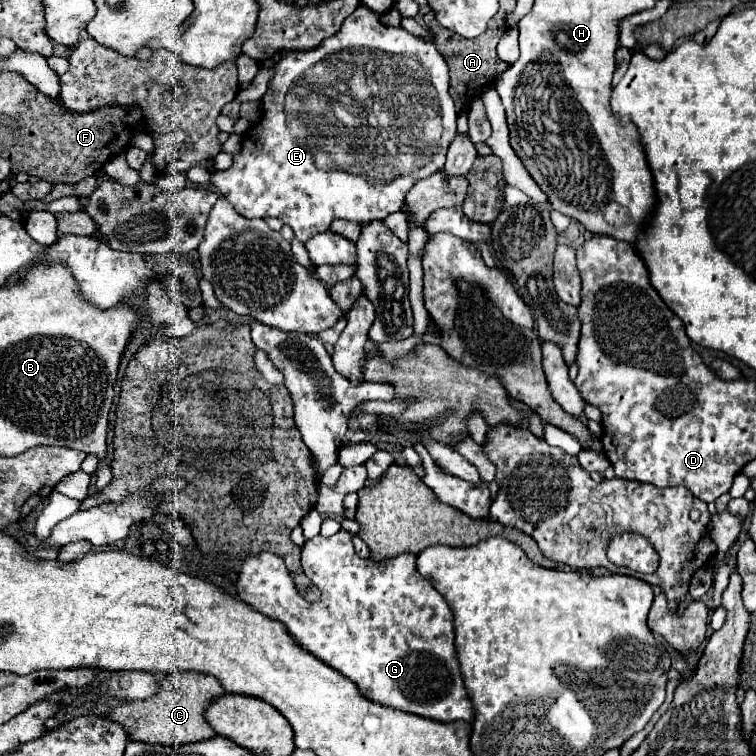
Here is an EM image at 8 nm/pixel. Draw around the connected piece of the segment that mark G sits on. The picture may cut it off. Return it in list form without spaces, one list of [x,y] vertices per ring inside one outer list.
[[[340,530],[330,538],[314,536],[304,544],[302,570],[320,588],[322,598],[318,602],[308,602],[300,596],[284,560],[272,552],[244,558],[236,582],[238,598],[256,612],[284,624],[300,648],[350,678],[368,700],[438,722],[472,722],[472,704],[464,692],[454,650],[454,616],[446,606],[446,600],[424,576],[420,576],[420,572],[416,572],[414,554],[398,554],[382,562],[364,560],[354,550],[352,534]]]

